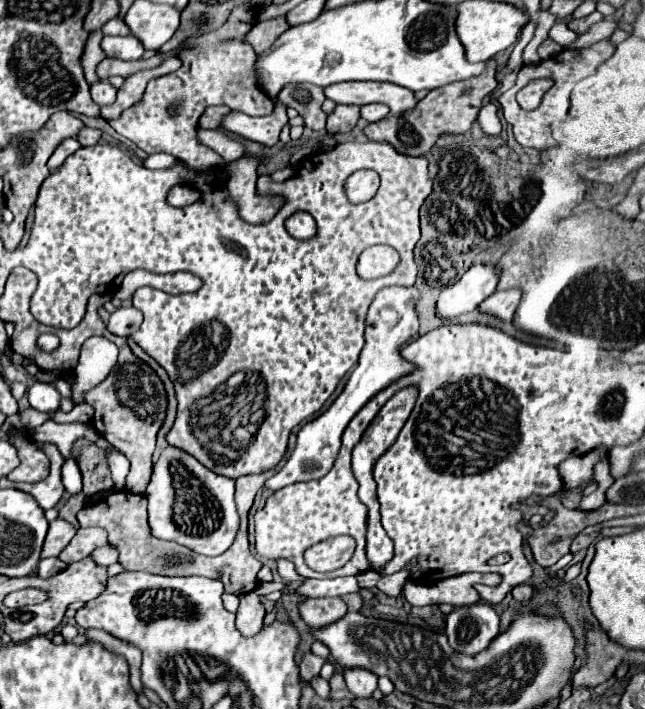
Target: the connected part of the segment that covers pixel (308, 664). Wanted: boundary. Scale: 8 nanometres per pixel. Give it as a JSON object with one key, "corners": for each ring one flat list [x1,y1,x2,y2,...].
{"corners":[[308,652,304,658,302,658,302,662,300,662,300,674,304,676,304,680,314,680,318,674,320,674,320,668,322,668,322,664,324,664,326,660,322,660,322,658,318,658,318,656,314,656,312,652]]}

